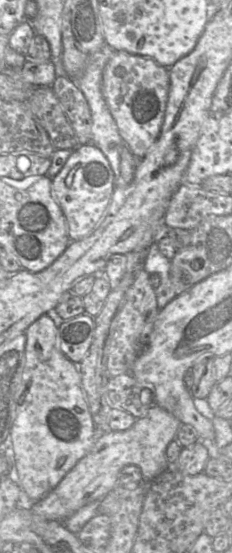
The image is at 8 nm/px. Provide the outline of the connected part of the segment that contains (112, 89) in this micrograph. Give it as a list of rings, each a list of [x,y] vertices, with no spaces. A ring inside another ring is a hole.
[[[115,51],[102,76],[102,93],[123,142],[133,155],[144,158],[163,125],[169,93],[169,69],[154,59]]]

